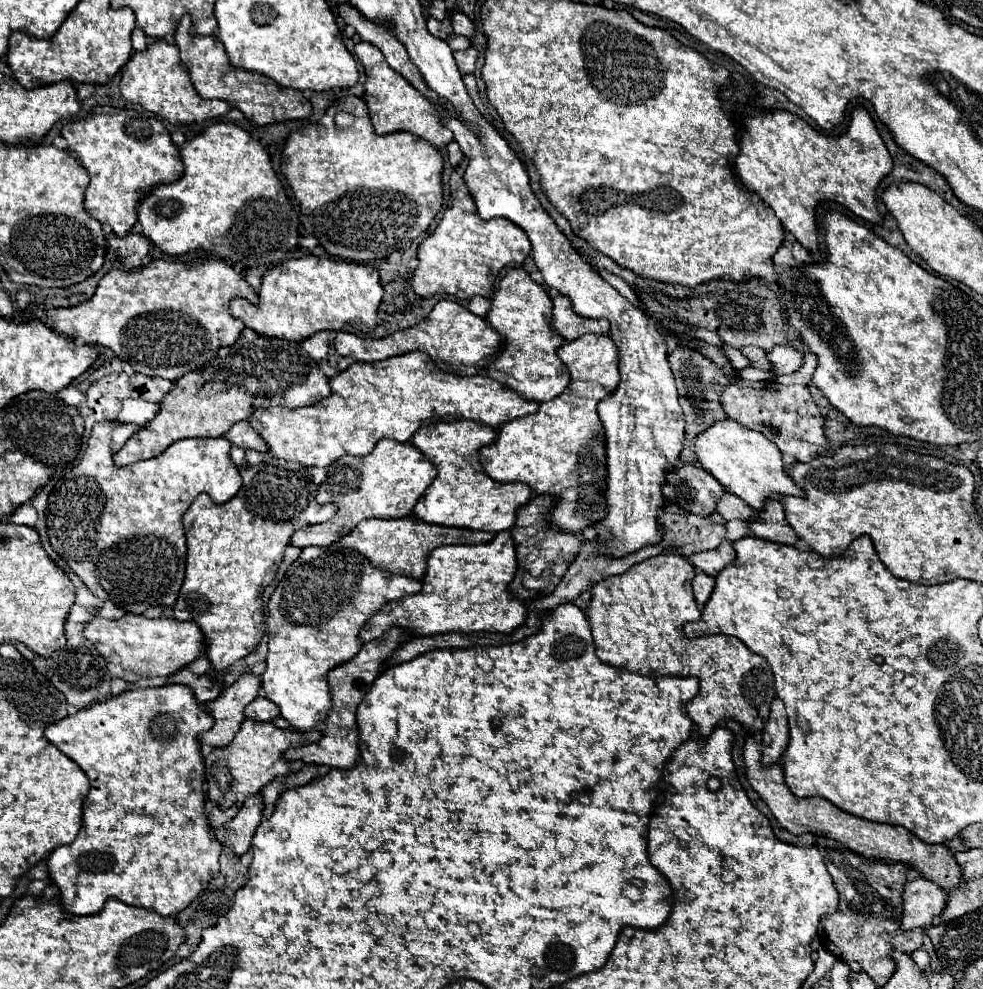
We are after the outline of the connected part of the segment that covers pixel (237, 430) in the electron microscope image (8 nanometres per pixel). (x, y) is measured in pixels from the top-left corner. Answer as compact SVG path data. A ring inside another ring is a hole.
M238 421L234 427L226 433L226 439L242 449L256 449L256 451L266 451L266 445L262 443L262 437L256 435L256 431L250 427L248 421Z

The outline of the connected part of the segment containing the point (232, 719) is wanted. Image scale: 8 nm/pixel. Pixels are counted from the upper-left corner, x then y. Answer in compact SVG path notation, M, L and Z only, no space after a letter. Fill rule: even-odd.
M246 673L230 687L222 689L222 693L206 703L208 713L214 719L214 727L198 737L202 745L210 747L226 747L236 731L240 729L240 723L244 721L244 707L252 703L260 693L260 677Z

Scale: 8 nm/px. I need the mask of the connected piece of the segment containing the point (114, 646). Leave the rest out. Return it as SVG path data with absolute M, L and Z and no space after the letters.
M126 613L116 621L96 615L84 625L84 637L106 659L110 675L124 681L168 677L202 653L202 631L194 623L176 619L146 619L134 613Z

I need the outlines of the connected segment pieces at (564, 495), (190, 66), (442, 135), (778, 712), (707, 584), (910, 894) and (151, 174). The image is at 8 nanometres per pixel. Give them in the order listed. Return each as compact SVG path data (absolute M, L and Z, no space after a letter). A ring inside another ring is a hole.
M586 335L564 343L556 355L570 371L570 383L558 397L540 403L538 411L498 427L496 441L480 447L478 457L484 471L498 483L524 483L536 495L552 495L554 507L546 511L546 525L562 533L584 533L590 525L606 517L606 435L596 405L618 385L618 349L602 335Z
M182 17L178 29L176 29L176 45L182 55L182 63L188 69L188 75L192 79L192 85L196 93L202 99L222 99L230 103L232 107L240 109L246 119L252 123L264 127L272 123L282 123L290 119L306 119L312 113L310 101L296 89L286 89L278 85L276 81L268 79L266 75L252 73L252 71L242 71L230 65L226 51L222 43L216 37L200 37L200 35L190 35L190 17Z
M360 41L354 51L356 51L356 55L362 61L364 71L366 71L364 101L368 105L370 119L372 119L374 131L378 135L382 135L382 133L394 133L394 131L408 131L408 133L414 133L414 135L422 137L424 141L432 143L438 149L446 147L452 141L450 131L440 125L438 111L434 111L434 105L418 89L414 89L400 73L396 73L386 63L382 51L376 45L372 45L368 41Z
M780 697L772 701L770 717L762 729L762 743L764 743L764 765L772 765L782 759L782 753L788 747L788 717Z
M700 573L694 577L694 595L696 595L696 603L698 607L704 607L704 603L710 599L712 591L714 591L714 577L708 577L706 573Z
M918 877L908 881L902 893L904 913L902 913L902 929L928 927L934 917L938 917L948 901L948 893L926 877Z
M96 107L86 119L66 123L62 127L62 137L68 141L68 149L78 157L82 167L90 175L90 183L84 193L84 209L96 221L110 225L112 231L124 237L130 227L136 223L136 205L140 199L156 185L172 183L182 175L182 159L174 147L168 129L154 115L146 115L136 109L116 109L116 107Z

